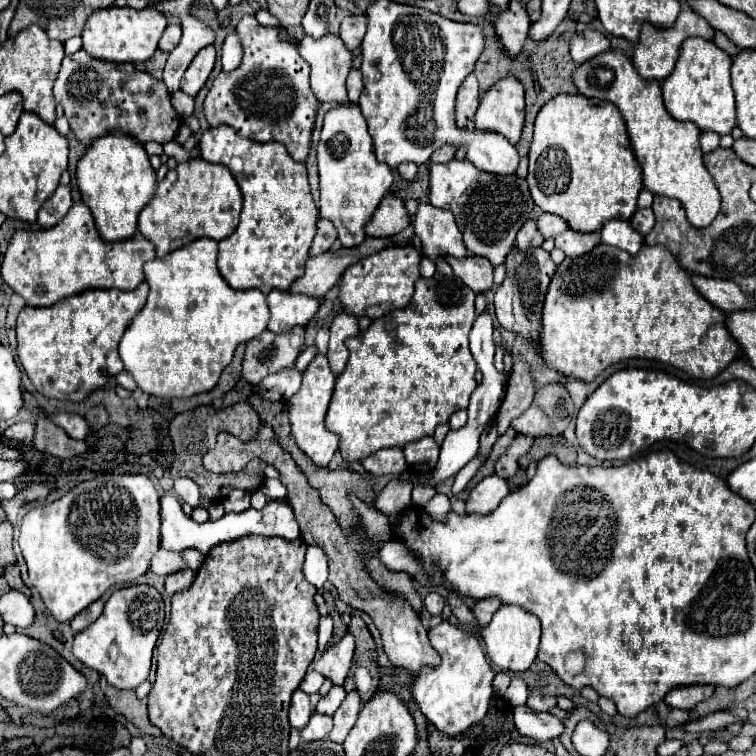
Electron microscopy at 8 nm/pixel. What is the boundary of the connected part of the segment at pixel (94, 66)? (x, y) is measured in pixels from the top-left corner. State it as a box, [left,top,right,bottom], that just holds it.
[54,49,182,147]

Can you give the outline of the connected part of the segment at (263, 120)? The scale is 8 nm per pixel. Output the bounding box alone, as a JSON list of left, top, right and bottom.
[204,15,320,161]

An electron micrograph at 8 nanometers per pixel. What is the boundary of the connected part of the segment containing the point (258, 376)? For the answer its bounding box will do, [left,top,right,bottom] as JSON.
[242,327,304,385]

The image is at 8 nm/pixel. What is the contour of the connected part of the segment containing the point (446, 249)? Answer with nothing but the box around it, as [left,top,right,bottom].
[412,203,468,259]

